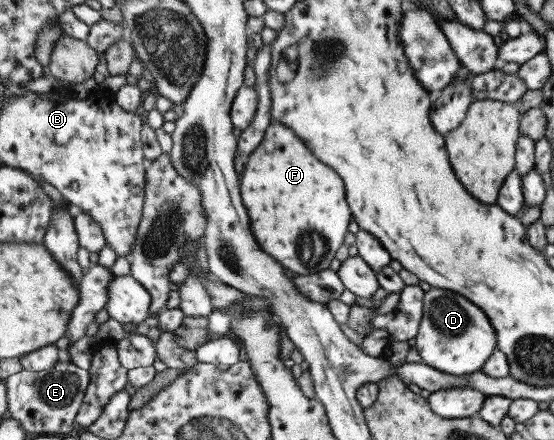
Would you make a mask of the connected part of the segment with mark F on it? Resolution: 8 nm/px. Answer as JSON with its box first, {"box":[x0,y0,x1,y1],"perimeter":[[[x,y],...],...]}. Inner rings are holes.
{"box":[241,121,352,275],"perimeter":[[[273,121],[265,139],[248,157],[242,173],[241,193],[253,219],[253,235],[263,251],[269,251],[283,268],[296,275],[314,275],[329,270],[349,233],[352,208],[344,179],[321,163],[291,127]]]}

